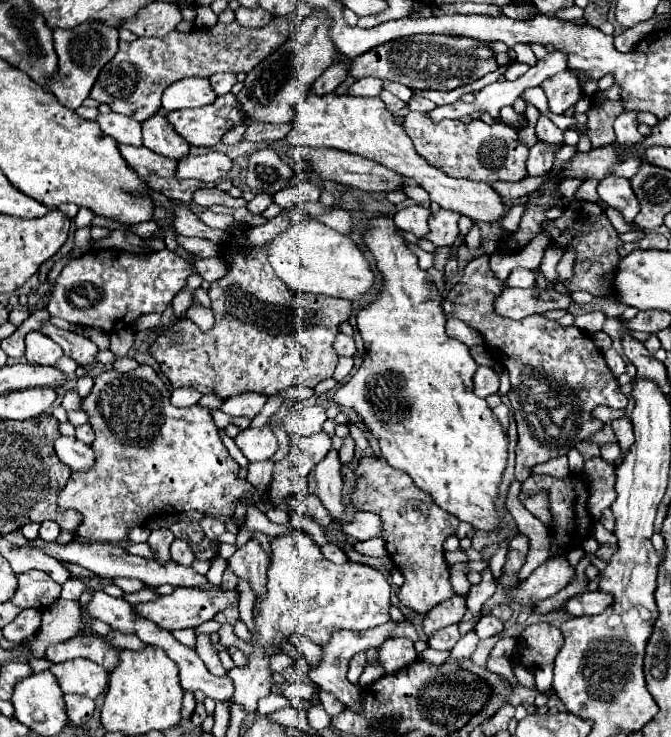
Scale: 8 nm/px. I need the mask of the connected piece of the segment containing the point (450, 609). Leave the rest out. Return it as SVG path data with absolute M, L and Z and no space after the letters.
M453 595L451 599L435 605L425 617L425 623L423 623L425 635L431 637L433 631L443 629L451 623L459 623L465 611L467 611L467 595Z

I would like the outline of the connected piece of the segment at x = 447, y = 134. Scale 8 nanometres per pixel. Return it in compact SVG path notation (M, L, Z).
M411 111L403 129L411 137L417 153L429 161L429 165L445 171L451 177L465 177L473 181L493 183L493 181L521 181L527 177L527 151L529 147L519 141L517 131L505 123L487 125L481 119L463 123L459 119L443 119L439 123L431 121L429 113Z

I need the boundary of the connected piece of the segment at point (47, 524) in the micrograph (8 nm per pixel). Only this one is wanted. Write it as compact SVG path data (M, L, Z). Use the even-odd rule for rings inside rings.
M43 521L43 523L41 523L39 537L41 537L43 541L55 541L59 533L61 533L61 529L59 529L59 525L57 525L55 521Z

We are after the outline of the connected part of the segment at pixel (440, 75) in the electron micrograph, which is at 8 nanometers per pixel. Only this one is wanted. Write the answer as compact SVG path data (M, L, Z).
M411 35L395 41L387 41L351 61L351 77L377 77L403 83L413 91L437 89L449 91L461 85L473 83L489 71L495 71L497 63L493 61L493 51L475 39L469 37L451 37L451 35Z

